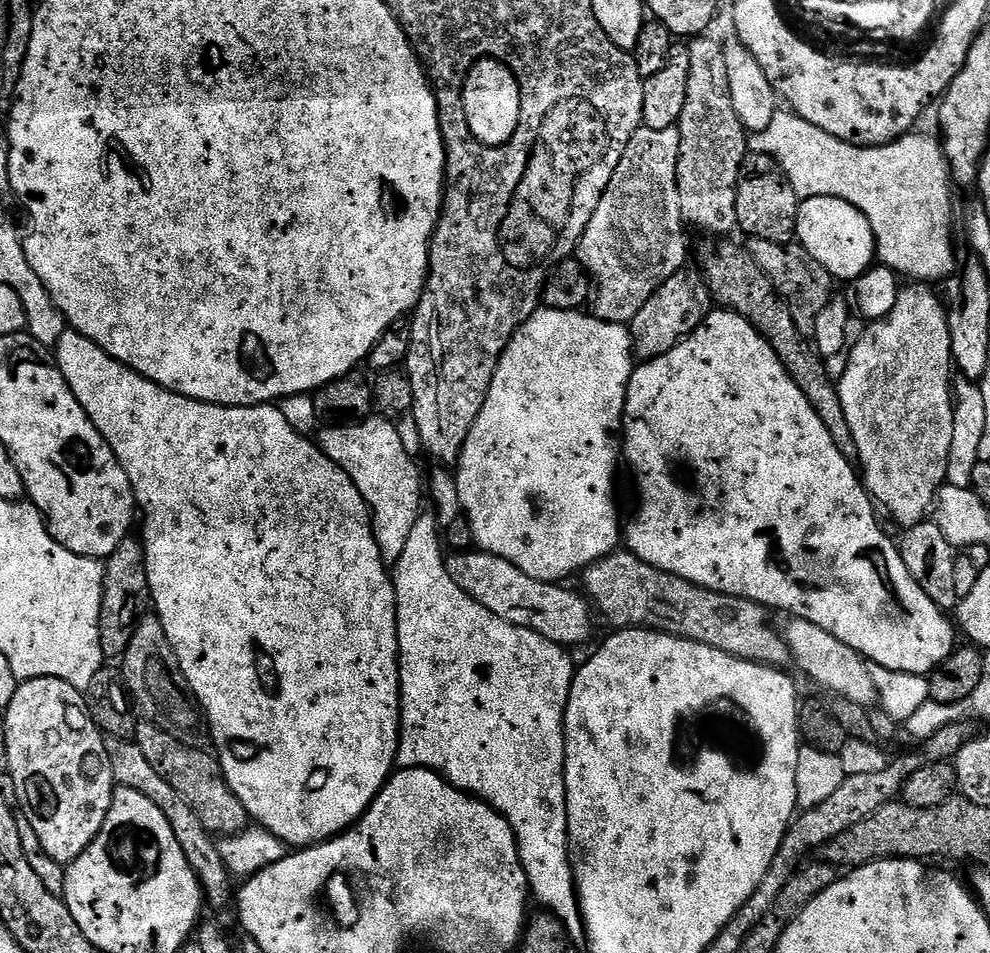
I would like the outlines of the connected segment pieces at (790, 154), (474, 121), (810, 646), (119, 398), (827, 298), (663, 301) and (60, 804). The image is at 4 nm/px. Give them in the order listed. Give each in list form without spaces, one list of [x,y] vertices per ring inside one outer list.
[[[780,110],[777,111],[776,117],[770,122],[770,126],[766,126],[766,130],[755,133],[751,137],[750,148],[751,151],[766,154],[778,162],[778,166],[784,171],[786,178],[790,178],[790,186],[794,186],[794,190],[801,200],[809,200],[815,196],[833,196],[834,198],[842,198],[846,202],[850,202],[850,206],[862,210],[862,214],[866,214],[866,218],[870,222],[870,230],[874,230],[876,260],[901,277],[909,276],[907,278],[909,281],[928,282],[931,281],[931,276],[948,276],[956,268],[956,252],[952,249],[952,188],[954,189],[954,181],[952,179],[952,169],[949,168],[948,160],[944,157],[941,141],[936,138],[931,140],[928,136],[916,135],[902,136],[895,140],[893,144],[883,144],[873,148],[859,148],[826,134],[826,130],[818,130],[818,126],[810,126],[810,122],[806,122],[791,110]]]
[[[484,57],[472,64],[463,84],[463,110],[473,138],[488,148],[508,144],[521,118],[521,88],[516,76],[500,60]]]
[[[799,618],[789,621],[789,624],[782,628],[782,635],[788,644],[795,667],[800,667],[818,687],[825,688],[825,693],[842,694],[842,698],[850,698],[850,702],[858,702],[858,706],[866,709],[877,703],[874,678],[868,669],[869,661],[850,646],[846,646],[846,642],[838,642],[834,634],[826,634],[822,626],[814,626],[814,622]]]
[[[65,330],[62,338],[56,344],[55,351],[60,352],[58,367],[61,374],[66,378],[74,398],[78,398],[78,402],[84,407],[86,414],[94,422],[94,426],[98,426],[102,438],[106,438],[110,450],[114,450],[122,470],[126,470],[126,474],[130,478],[130,486],[132,493],[136,495],[136,507],[139,515],[141,517],[144,515],[142,543],[146,558],[148,591],[151,603],[154,605],[154,614],[162,622],[162,630],[166,630],[166,638],[170,638],[170,646],[174,646],[182,674],[186,674],[188,685],[192,687],[192,692],[196,695],[197,705],[202,709],[202,715],[208,725],[211,743],[213,745],[216,743],[214,752],[220,761],[220,768],[224,772],[230,790],[234,790],[234,794],[238,794],[238,802],[242,802],[242,806],[246,806],[249,817],[259,827],[272,832],[282,843],[291,846],[293,849],[303,850],[313,844],[322,844],[326,840],[331,840],[333,836],[341,835],[345,830],[353,827],[356,821],[368,811],[372,801],[388,783],[388,777],[397,767],[396,751],[400,745],[400,647],[398,646],[398,630],[396,629],[396,591],[392,585],[389,569],[380,553],[378,542],[374,538],[372,514],[368,511],[368,504],[362,498],[358,486],[354,486],[354,482],[350,478],[350,474],[346,474],[346,470],[342,470],[334,462],[330,462],[330,458],[326,458],[326,454],[320,448],[319,443],[313,442],[307,436],[298,434],[298,430],[294,430],[294,426],[290,426],[290,422],[286,422],[286,418],[282,418],[279,407],[273,406],[271,403],[253,404],[251,406],[225,406],[207,404],[201,400],[191,400],[185,396],[179,396],[177,392],[159,388],[157,384],[150,382],[142,374],[135,372],[133,368],[127,368],[122,362],[118,362],[110,354],[106,354],[106,350],[102,350],[94,342],[90,342],[90,338],[71,330]]]
[[[749,239],[746,251],[758,267],[770,278],[770,282],[783,303],[788,305],[790,314],[794,318],[794,326],[804,336],[809,338],[814,334],[814,326],[818,323],[818,314],[834,299],[832,284],[833,276],[828,273],[814,258],[808,256],[808,251],[800,247],[799,243],[775,244],[765,240]]]
[[[681,270],[666,278],[666,282],[662,282],[662,286],[654,290],[650,302],[646,302],[646,306],[642,306],[642,310],[638,310],[633,318],[630,325],[632,350],[641,361],[658,358],[678,346],[704,323],[713,307],[712,294],[708,291],[703,275],[699,271],[688,271]]]
[[[34,678],[17,687],[14,698],[3,709],[2,726],[6,730],[8,772],[14,778],[16,800],[26,810],[42,850],[65,866],[78,859],[90,842],[102,830],[106,814],[112,805],[114,781],[110,758],[104,745],[105,735],[96,727],[88,713],[88,705],[81,689],[58,678]]]

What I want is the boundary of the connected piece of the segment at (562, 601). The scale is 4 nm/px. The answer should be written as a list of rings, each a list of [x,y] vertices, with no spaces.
[[[483,550],[453,551],[447,557],[446,563],[450,578],[454,578],[454,582],[458,582],[458,590],[470,594],[470,598],[474,598],[474,602],[486,606],[486,610],[490,610],[490,614],[498,614],[498,618],[502,618],[514,626],[534,630],[534,634],[542,634],[549,645],[584,644],[591,638],[594,608],[587,595],[581,594],[579,591],[577,591],[578,593],[571,592],[570,589],[564,588],[568,586],[560,582],[530,578],[530,574],[526,574],[526,570],[518,570],[518,566],[514,566],[514,562],[506,562],[506,558],[492,556]]]

